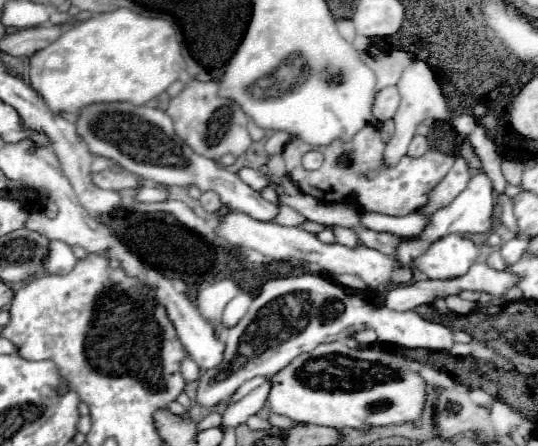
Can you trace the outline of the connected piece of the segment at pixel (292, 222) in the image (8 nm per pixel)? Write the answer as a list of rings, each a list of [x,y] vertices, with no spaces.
[[[279,206],[279,212],[273,218],[273,222],[281,224],[281,226],[297,226],[297,224],[305,222],[305,218],[299,212],[295,212],[293,208],[289,208],[289,206]]]

